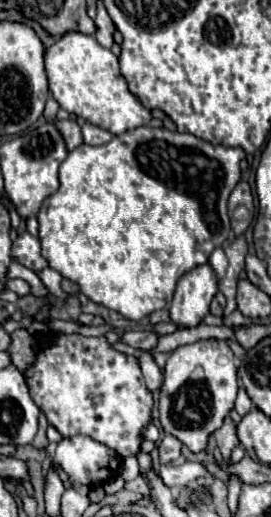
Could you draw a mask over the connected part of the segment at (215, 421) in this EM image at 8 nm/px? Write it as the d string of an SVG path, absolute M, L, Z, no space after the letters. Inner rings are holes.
M208 339L182 345L170 353L164 367L164 385L160 389L160 423L164 433L178 437L192 453L206 449L208 435L222 427L224 417L234 407L238 381L234 353L226 341Z

